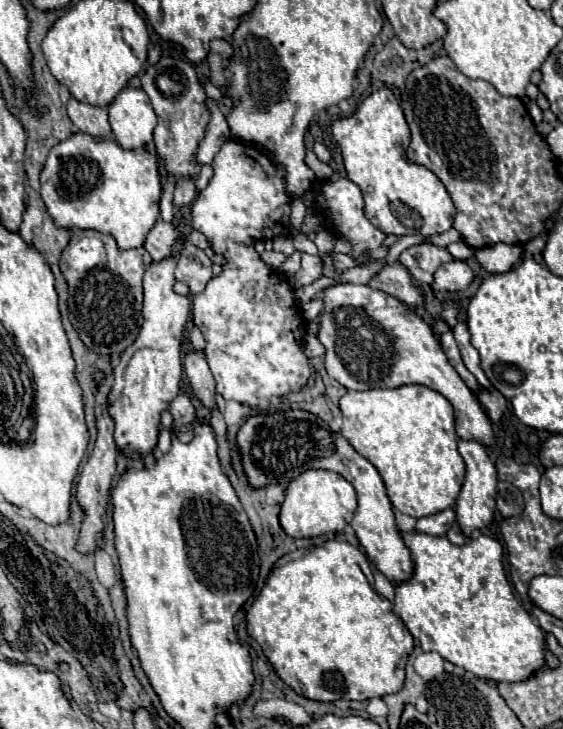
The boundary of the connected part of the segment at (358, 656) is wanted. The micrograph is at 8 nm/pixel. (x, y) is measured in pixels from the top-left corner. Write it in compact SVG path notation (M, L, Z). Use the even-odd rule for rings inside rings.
M326 542L296 550L282 556L260 596L254 600L252 608L246 614L248 634L260 644L264 656L274 666L276 674L300 696L320 702L334 702L334 700L370 700L382 698L386 694L394 694L404 684L404 674L398 670L400 660L408 658L412 652L412 636L400 616L394 612L390 600L382 598L374 586L372 578L368 582L368 562L366 556L350 546L348 542ZM400 626L404 632L402 640L394 640L390 636L390 628Z

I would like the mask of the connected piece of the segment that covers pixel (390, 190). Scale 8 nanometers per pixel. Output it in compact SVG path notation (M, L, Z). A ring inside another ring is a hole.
M384 86L372 92L350 118L332 124L332 134L342 150L348 178L362 188L368 220L384 234L430 236L452 228L456 208L444 184L432 170L414 164L406 156L410 128L392 90Z

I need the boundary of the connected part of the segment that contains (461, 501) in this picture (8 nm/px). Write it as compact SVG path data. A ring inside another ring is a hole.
M458 438L458 452L466 462L466 480L462 486L462 492L456 500L456 516L462 532L466 536L472 534L476 528L484 528L492 516L494 516L494 506L496 506L496 484L498 484L498 472L494 462L490 460L486 448L476 442L476 440L462 440ZM492 512L492 514L490 514Z

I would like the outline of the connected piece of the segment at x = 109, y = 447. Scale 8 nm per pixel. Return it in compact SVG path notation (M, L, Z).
M108 404L102 406L98 420L96 420L96 428L98 428L98 438L96 438L96 444L94 444L94 450L92 450L88 462L82 468L82 474L80 474L80 480L78 480L78 494L76 494L80 506L86 512L86 518L84 518L84 524L82 524L82 534L80 534L80 540L76 544L76 550L84 552L84 554L94 552L94 548L98 544L96 534L104 530L106 504L110 500L110 486L112 486L112 478L116 474L116 450L118 448L116 448L116 442L114 442L114 436L112 436L114 420L108 414Z

